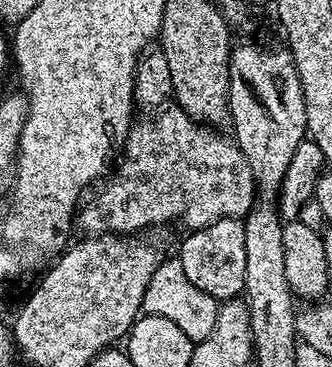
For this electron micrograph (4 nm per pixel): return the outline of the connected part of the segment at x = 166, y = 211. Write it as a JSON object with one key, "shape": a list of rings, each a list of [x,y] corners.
{"shape":[[[165,106],[158,112],[161,113],[150,120],[138,119],[134,123],[120,153],[121,161],[119,156],[107,179],[96,189],[97,196],[90,195],[80,205],[75,220],[79,228],[85,231],[82,233],[141,234],[144,228],[157,228],[160,224],[173,224],[176,220],[182,220],[186,229],[192,230],[216,220],[244,218],[253,209],[253,175],[239,146],[228,135],[220,136],[217,133],[220,131],[198,124],[179,107]]]}

